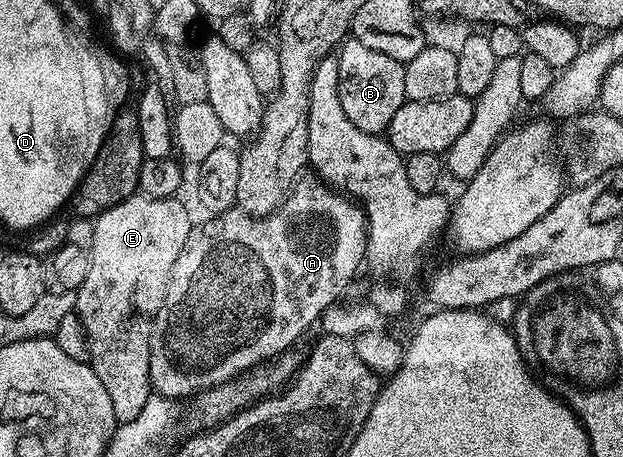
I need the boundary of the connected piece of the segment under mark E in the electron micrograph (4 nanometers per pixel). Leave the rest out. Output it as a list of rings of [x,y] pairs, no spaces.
[[[136,194],[94,217],[89,274],[75,293],[75,312],[85,326],[91,369],[97,374],[97,378],[101,378],[101,386],[105,386],[109,394],[113,414],[120,424],[129,422],[129,418],[137,418],[137,414],[141,414],[145,402],[149,402],[153,394],[149,378],[149,342],[153,322],[165,302],[165,294],[169,290],[169,274],[193,227],[191,216],[181,201],[182,199],[173,196],[149,198]]]

